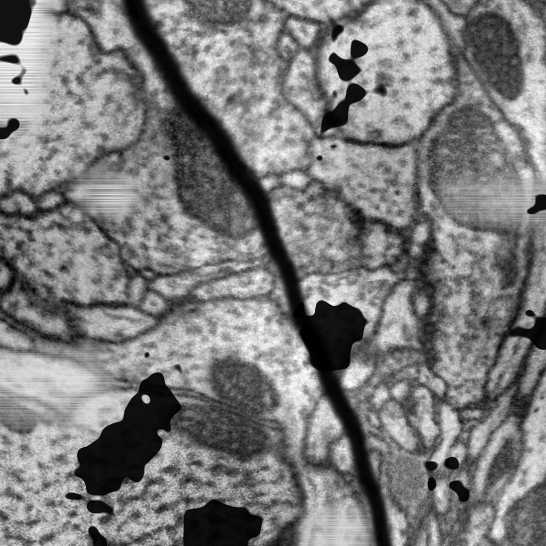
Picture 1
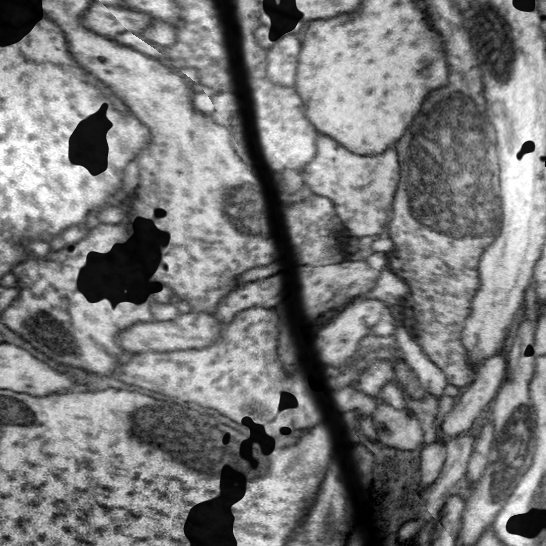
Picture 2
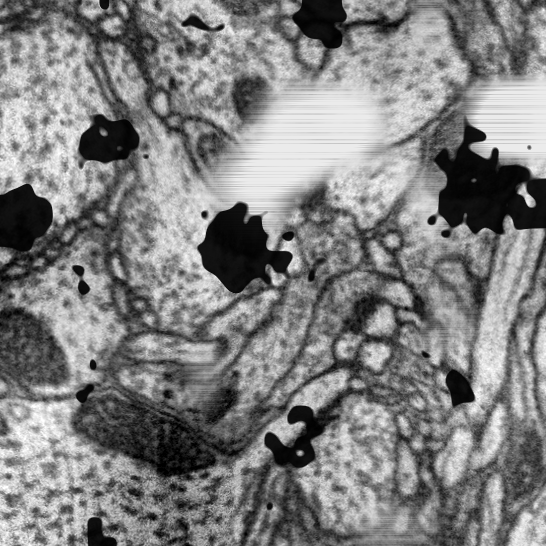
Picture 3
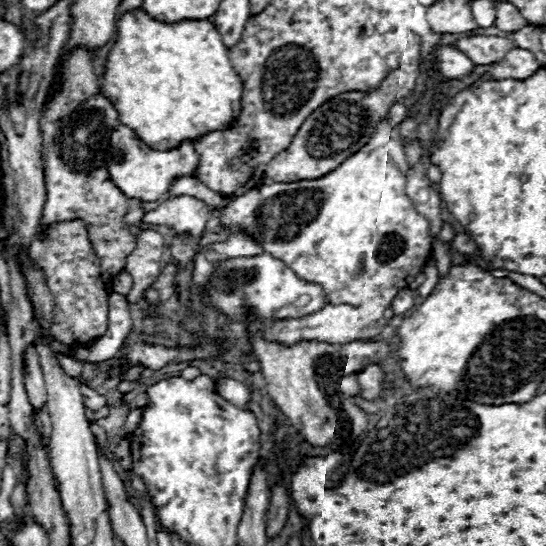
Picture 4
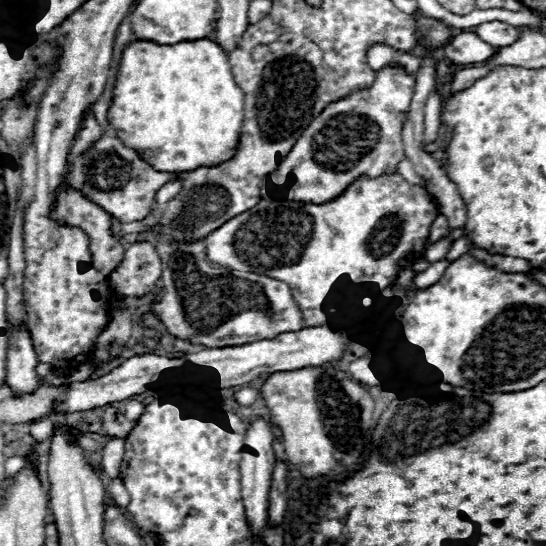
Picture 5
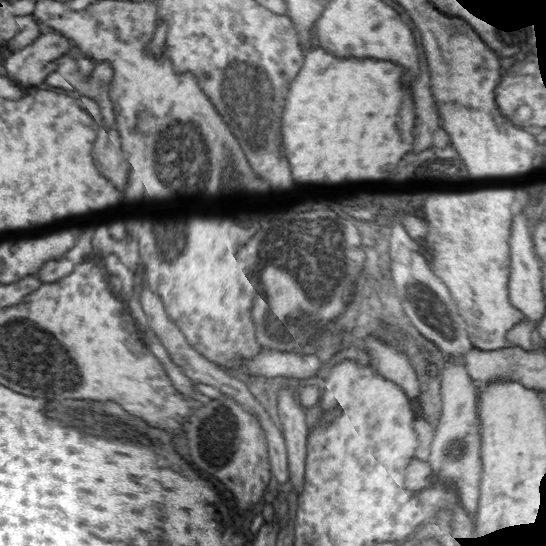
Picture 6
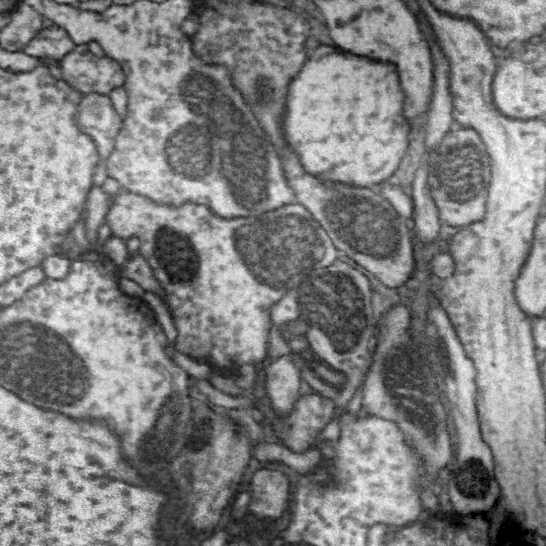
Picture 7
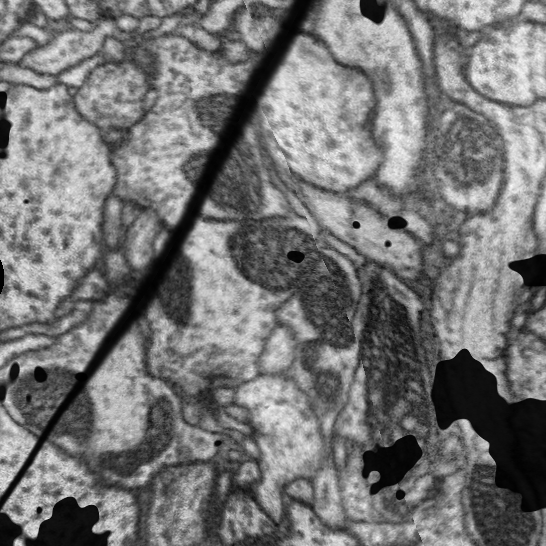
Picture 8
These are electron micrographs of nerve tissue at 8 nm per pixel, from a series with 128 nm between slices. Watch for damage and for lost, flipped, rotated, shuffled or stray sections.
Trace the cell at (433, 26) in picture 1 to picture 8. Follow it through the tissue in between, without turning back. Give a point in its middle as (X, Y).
(307, 108)

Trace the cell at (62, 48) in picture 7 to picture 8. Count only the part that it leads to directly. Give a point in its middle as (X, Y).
(70, 47)

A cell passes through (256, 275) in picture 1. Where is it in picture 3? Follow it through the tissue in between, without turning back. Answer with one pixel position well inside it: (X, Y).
(248, 315)

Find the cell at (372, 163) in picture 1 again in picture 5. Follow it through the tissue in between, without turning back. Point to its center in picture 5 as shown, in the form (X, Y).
(114, 177)

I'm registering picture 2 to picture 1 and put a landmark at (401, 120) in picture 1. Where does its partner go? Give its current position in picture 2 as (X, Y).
(388, 113)

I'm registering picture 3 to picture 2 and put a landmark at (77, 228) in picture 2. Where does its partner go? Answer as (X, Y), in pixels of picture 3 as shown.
(63, 228)

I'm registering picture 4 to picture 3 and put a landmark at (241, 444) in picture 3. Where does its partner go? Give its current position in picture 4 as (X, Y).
(308, 428)

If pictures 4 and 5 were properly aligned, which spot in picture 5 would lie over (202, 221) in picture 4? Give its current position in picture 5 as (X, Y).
(199, 238)

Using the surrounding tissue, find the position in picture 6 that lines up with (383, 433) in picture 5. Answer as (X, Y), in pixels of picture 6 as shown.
(178, 440)

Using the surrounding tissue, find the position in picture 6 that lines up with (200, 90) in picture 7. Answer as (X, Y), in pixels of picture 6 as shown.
(187, 92)

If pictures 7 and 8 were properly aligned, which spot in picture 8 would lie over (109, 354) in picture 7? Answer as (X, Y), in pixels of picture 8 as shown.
(103, 374)

